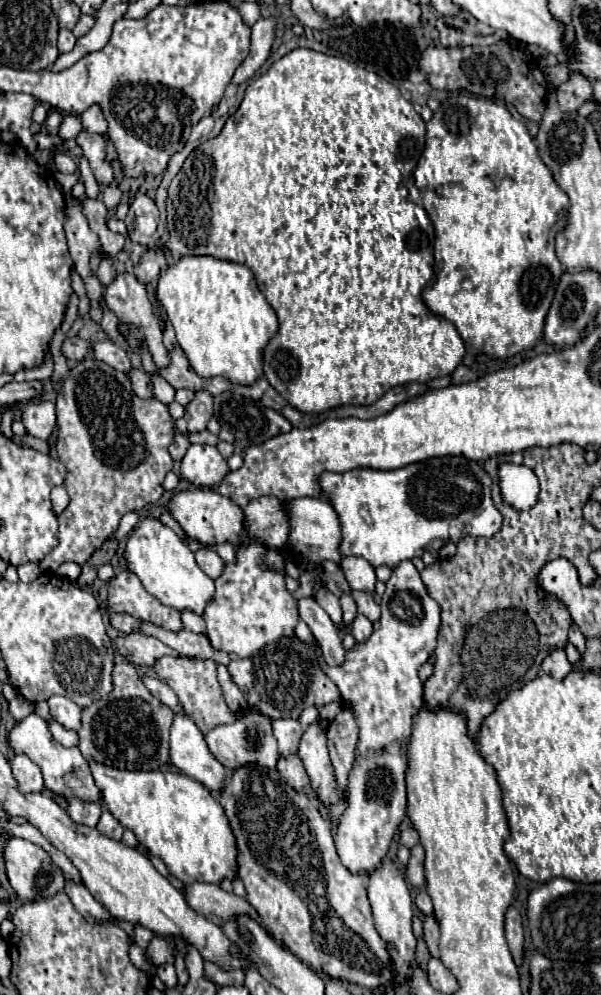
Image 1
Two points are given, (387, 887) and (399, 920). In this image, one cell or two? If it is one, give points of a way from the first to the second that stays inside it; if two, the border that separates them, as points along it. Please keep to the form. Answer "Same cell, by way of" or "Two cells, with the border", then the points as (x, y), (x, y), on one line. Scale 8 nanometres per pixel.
Same cell, by way of (388, 916)

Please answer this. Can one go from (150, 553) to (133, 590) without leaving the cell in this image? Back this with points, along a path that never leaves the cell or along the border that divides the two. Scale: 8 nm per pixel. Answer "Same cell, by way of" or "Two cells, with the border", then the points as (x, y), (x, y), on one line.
Two cells, with the border (128, 568), (129, 571), (132, 571), (139, 577), (143, 587), (153, 597), (156, 597), (163, 605), (173, 607), (173, 609), (181, 612)

